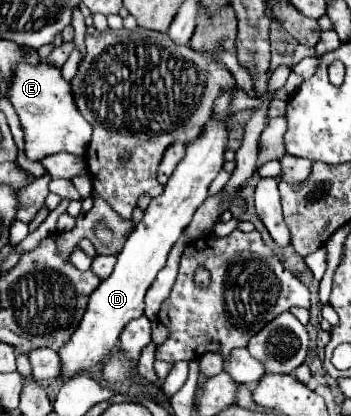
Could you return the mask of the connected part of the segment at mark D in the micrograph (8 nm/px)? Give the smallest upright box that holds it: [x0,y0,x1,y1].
[59,91,231,377]

